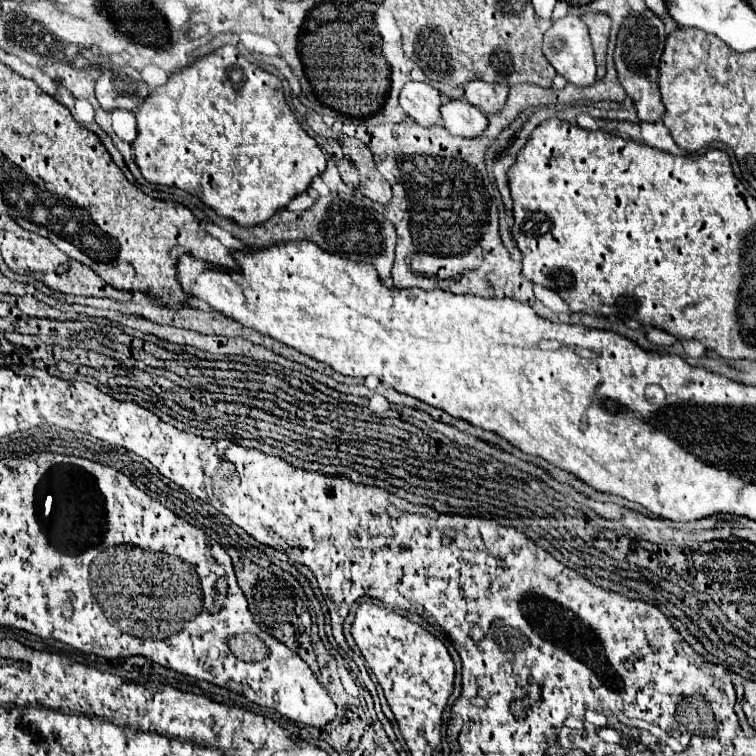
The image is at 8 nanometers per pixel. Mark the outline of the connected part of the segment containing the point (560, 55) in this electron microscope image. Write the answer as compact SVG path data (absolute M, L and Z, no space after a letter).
M567 14L565 18L553 22L553 26L545 32L543 38L543 54L567 82L575 86L589 86L595 82L595 58L589 40L589 30L587 26L583 26L583 20L579 16Z

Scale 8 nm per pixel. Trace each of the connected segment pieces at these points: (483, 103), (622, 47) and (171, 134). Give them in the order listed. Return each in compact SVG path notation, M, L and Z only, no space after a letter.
M483 80L467 82L465 86L465 100L477 106L481 112L499 112L507 100L509 88L503 84L489 84Z
M645 10L641 14L631 12L617 34L617 46L615 46L615 68L621 86L625 88L627 96L633 100L637 116L641 122L655 122L663 118L665 106L661 104L661 94L657 86L659 78L659 58L665 48L665 24L663 20L653 12Z
M225 44L211 54L197 58L193 64L189 64L181 70L175 70L163 86L157 86L155 90L151 90L151 94L147 96L147 102L143 102L143 106L139 106L139 110L135 112L135 118L137 118L137 138L133 142L133 152L135 152L135 162L141 170L143 178L153 184L165 184L165 186L175 186L175 188L187 190L193 196L197 196L199 200L203 200L209 208L213 208L219 216L231 218L243 226L253 226L253 224L259 224L259 222L265 222L267 218L271 218L277 210L285 208L293 196L297 196L299 192L305 192L307 186L311 184L313 176L319 176L327 166L323 150L299 126L295 114L289 110L289 104L285 102L285 96L283 96L281 80L275 74L269 74L263 68L259 68L257 64L243 58L239 54L239 50L231 44Z

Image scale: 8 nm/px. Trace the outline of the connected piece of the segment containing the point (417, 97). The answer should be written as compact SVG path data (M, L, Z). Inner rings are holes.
M407 82L399 94L399 104L421 126L441 124L439 90L427 82Z

